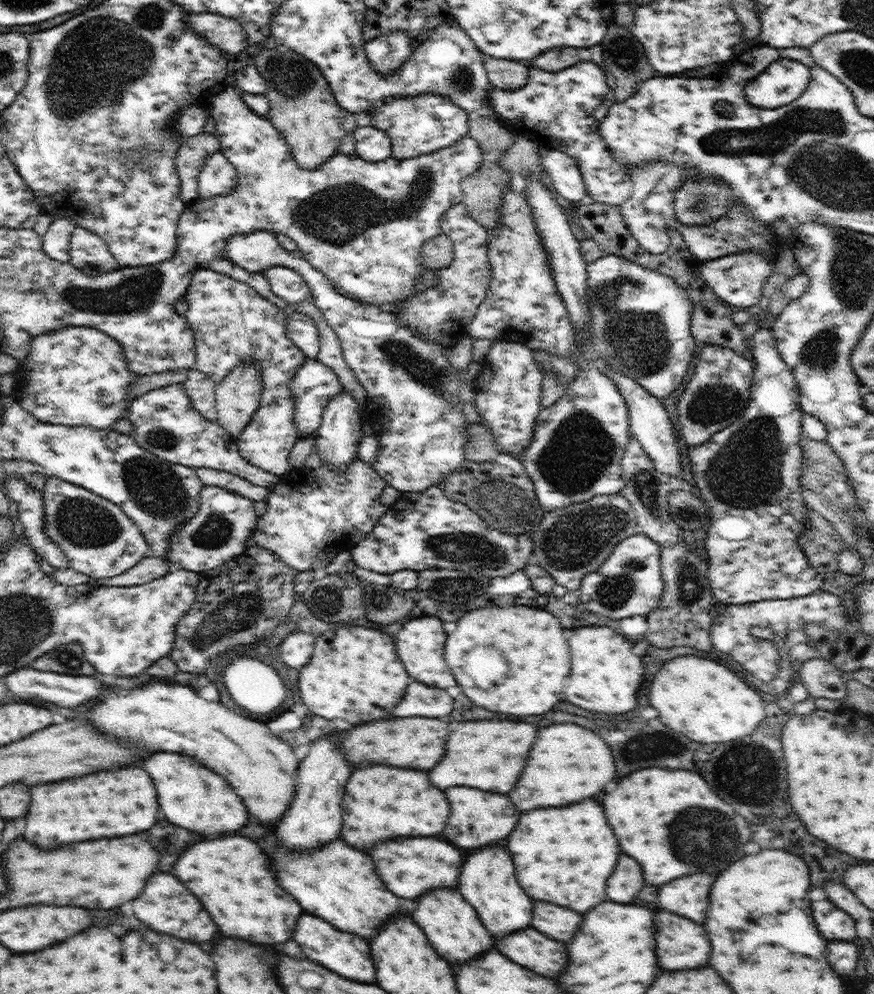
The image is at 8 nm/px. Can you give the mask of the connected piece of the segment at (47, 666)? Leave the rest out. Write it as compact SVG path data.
M64 644L54 648L52 652L46 652L36 662L32 662L32 668L44 670L44 672L58 672L58 674L72 674L72 676L92 676L94 666L86 662L82 646L78 644Z

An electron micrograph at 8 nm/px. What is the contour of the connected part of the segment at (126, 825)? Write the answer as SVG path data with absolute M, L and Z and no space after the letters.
M140 764L34 786L30 792L32 804L26 816L24 838L42 850L52 850L70 842L116 838L148 830L156 824L160 810L154 782Z

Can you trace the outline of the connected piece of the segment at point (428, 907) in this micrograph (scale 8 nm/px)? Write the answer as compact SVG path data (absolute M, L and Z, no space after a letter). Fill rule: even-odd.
M438 888L434 892L424 894L422 898L418 898L416 910L412 914L412 918L416 920L416 924L426 932L430 944L436 948L436 952L440 956L444 956L454 968L456 964L464 964L472 958L480 954L484 954L486 950L492 948L492 936L490 932L482 926L476 910L462 898L460 892L456 892L456 888Z

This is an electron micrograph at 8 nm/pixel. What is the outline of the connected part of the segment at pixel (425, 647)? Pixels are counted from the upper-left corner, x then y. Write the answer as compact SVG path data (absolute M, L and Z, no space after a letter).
M428 616L428 618L410 620L408 624L404 624L402 630L398 632L396 646L398 646L398 656L412 678L428 686L448 688L448 686L456 686L456 680L444 662L444 642L446 642L446 630L442 628L442 620Z

